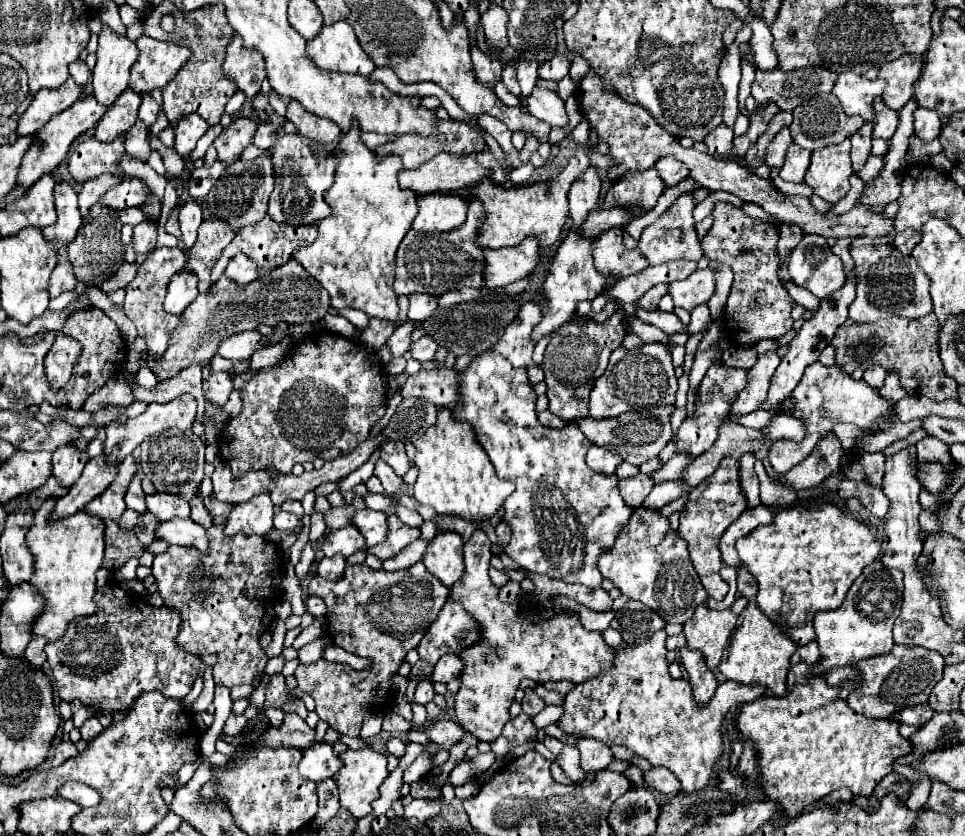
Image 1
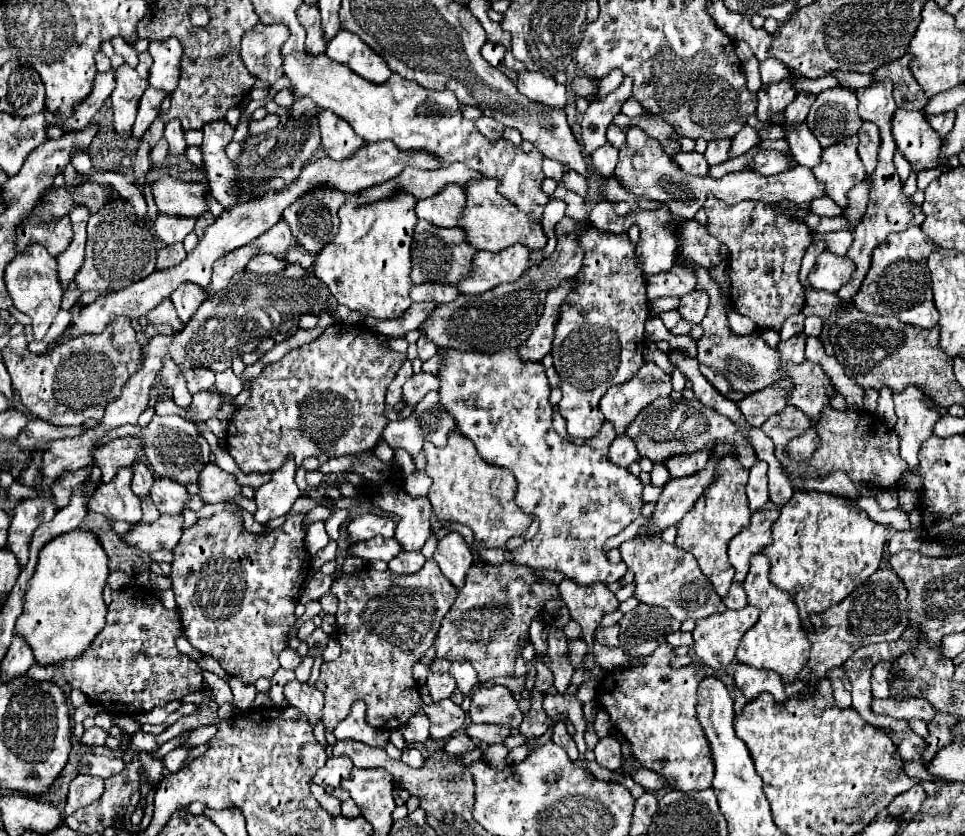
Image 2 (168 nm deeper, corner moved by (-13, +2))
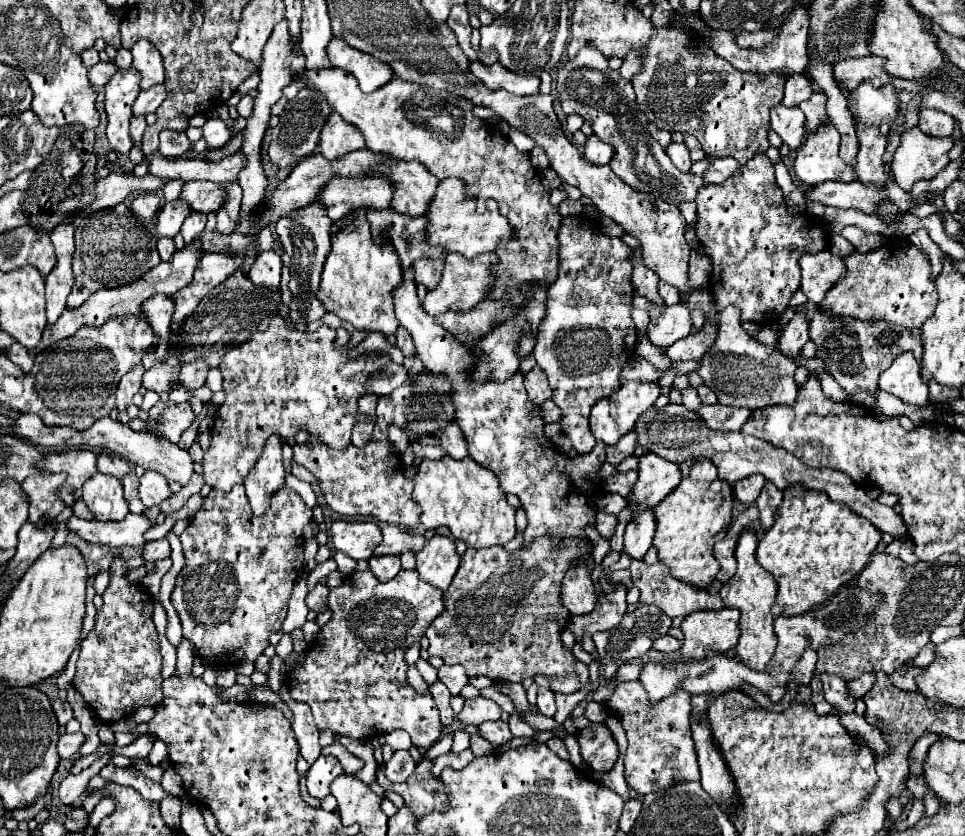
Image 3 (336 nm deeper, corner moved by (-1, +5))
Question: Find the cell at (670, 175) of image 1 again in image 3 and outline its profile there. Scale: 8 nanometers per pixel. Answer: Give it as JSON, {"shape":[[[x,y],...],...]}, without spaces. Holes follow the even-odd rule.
{"shape":[[[671,143],[667,149],[667,155],[671,157],[671,161],[675,163],[675,167],[683,173],[689,173],[691,169],[691,157],[689,157],[689,149],[683,143]]]}

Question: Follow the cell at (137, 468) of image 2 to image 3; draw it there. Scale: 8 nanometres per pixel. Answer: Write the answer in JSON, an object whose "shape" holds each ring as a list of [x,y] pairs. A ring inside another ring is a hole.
{"shape":[[[101,453],[99,455],[99,459],[97,459],[97,469],[101,471],[101,473],[111,473],[111,475],[115,475],[117,479],[123,479],[129,471],[131,471],[131,463],[127,463],[127,461],[123,461],[119,455],[115,455],[115,453]]]}

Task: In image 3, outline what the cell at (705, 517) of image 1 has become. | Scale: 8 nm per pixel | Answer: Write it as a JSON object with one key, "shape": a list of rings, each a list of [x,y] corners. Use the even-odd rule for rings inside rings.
{"shape":[[[691,459],[683,461],[679,467],[683,473],[681,483],[675,493],[667,495],[667,501],[661,501],[655,507],[657,531],[653,545],[659,551],[659,559],[671,569],[673,577],[689,581],[699,589],[707,589],[719,573],[719,561],[713,555],[713,545],[731,523],[733,495],[729,483],[719,479],[711,461]]]}

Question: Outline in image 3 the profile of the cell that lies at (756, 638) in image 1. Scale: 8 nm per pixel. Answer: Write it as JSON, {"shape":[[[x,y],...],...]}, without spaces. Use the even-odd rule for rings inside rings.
{"shape":[[[745,529],[737,541],[737,549],[735,549],[735,557],[737,557],[737,573],[731,577],[731,581],[723,583],[721,589],[721,599],[725,607],[733,607],[741,611],[741,637],[739,643],[735,647],[741,663],[745,663],[749,669],[755,671],[763,671],[767,669],[771,657],[775,655],[775,629],[773,629],[773,613],[771,607],[775,603],[777,597],[777,585],[775,579],[771,579],[771,575],[755,561],[755,549],[757,549],[757,537],[751,529]]]}

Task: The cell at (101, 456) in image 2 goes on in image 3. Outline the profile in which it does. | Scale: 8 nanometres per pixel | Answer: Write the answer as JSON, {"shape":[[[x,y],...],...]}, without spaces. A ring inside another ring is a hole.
{"shape":[[[67,449],[63,453],[45,453],[45,459],[39,463],[51,473],[65,471],[67,483],[61,489],[61,499],[71,505],[81,497],[83,483],[97,473],[97,453],[89,449]]]}

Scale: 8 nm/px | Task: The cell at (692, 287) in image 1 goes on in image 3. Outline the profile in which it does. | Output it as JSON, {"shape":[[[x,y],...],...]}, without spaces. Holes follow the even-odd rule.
{"shape":[[[635,295],[633,305],[641,307],[649,313],[651,323],[647,325],[647,335],[649,335],[649,341],[653,345],[667,349],[671,343],[675,343],[675,341],[679,341],[691,333],[691,315],[683,303],[663,307],[661,315],[657,315],[659,307],[651,305],[651,301],[647,301],[647,297]]]}

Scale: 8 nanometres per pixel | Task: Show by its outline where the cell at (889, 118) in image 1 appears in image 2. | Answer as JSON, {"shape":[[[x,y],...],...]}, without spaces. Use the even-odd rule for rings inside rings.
{"shape":[[[899,108],[891,126],[897,150],[915,172],[931,170],[941,164],[943,138],[929,126],[923,112],[907,112]]]}

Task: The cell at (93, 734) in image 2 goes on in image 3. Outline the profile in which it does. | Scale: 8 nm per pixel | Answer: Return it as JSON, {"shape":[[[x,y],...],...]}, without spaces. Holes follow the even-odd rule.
{"shape":[[[63,733],[59,737],[59,743],[57,743],[59,757],[61,759],[69,759],[71,755],[75,755],[81,749],[83,743],[85,743],[85,735],[83,733]]]}

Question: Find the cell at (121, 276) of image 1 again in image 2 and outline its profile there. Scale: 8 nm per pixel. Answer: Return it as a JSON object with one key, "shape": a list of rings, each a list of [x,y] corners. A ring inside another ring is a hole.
{"shape":[[[183,244],[165,246],[163,250],[159,250],[159,256],[157,256],[157,270],[175,266],[175,264],[179,264],[185,256],[187,256],[187,254],[185,254],[185,250],[183,250]]]}

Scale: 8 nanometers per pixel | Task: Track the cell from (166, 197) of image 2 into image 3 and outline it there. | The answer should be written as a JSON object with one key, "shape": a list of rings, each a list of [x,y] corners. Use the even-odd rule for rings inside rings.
{"shape":[[[187,181],[179,199],[187,201],[193,211],[209,213],[217,211],[223,203],[223,189],[211,181]]]}

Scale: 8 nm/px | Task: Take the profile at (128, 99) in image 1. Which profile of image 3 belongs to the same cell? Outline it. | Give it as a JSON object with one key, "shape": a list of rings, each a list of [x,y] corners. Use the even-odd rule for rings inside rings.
{"shape":[[[155,85],[147,91],[141,91],[133,103],[133,115],[141,117],[141,115],[157,111],[157,107],[163,103],[163,99],[165,99],[165,87],[163,85]]]}

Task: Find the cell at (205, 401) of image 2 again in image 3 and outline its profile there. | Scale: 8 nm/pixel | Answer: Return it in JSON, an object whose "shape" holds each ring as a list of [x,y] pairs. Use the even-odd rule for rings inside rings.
{"shape":[[[159,401],[149,409],[149,427],[157,433],[163,433],[171,443],[181,439],[181,433],[193,423],[195,413],[189,403]]]}

